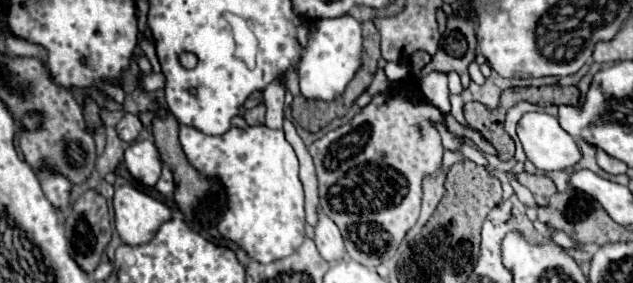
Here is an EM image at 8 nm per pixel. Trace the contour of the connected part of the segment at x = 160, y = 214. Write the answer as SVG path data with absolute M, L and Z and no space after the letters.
M120 186L113 196L115 228L124 244L146 244L154 238L162 222L172 218L172 212L160 200L132 188Z

